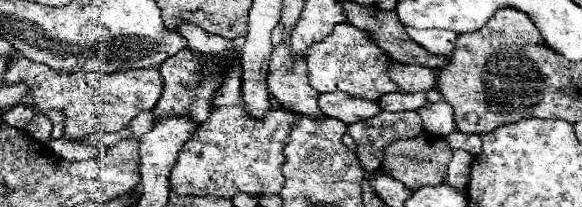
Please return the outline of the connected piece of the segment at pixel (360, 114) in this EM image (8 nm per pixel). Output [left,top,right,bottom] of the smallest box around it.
[318,92,382,124]

